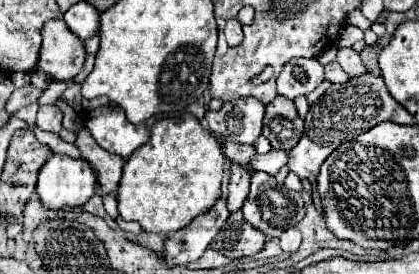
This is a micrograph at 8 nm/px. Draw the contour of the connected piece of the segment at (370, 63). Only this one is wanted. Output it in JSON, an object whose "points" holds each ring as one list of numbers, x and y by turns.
{"points":[[384,34,382,38,378,38,378,40,376,40,376,44,366,46,366,48,360,52,360,58,362,58,362,62,364,62,364,66,368,68,368,72,370,72,370,74,380,72,380,68,378,68,378,54,380,54,380,50,382,50,388,42,390,42,390,36,388,36,388,34]]}

